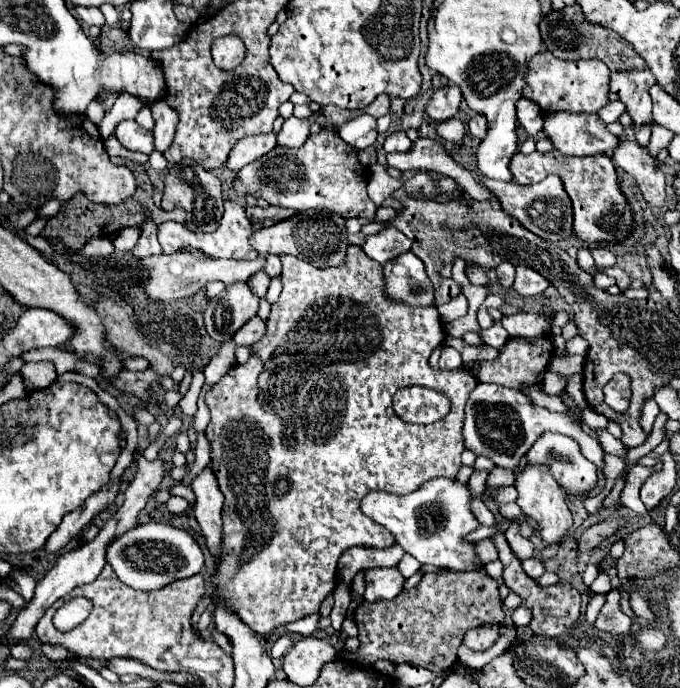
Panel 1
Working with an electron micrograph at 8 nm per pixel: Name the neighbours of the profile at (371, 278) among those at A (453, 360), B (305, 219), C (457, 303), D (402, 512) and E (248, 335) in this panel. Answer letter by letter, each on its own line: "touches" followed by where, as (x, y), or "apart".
A: touches (450, 369)
B: touches (315, 265)
C: touches (439, 315)
D: touches (397, 494)
E: touches (262, 336)

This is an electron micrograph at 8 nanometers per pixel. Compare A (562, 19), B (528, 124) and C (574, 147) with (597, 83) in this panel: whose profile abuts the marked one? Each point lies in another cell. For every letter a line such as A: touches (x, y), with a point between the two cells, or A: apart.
A: touches (577, 59)
B: touches (534, 103)
C: touches (570, 112)

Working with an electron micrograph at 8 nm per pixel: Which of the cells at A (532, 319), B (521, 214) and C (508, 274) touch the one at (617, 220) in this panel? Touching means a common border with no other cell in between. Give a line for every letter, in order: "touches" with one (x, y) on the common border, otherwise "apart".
A: apart
B: touches (564, 189)
C: apart

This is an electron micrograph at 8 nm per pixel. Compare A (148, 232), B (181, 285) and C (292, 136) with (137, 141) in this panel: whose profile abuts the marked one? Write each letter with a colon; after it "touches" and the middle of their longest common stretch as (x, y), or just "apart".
A: apart
B: apart
C: apart

